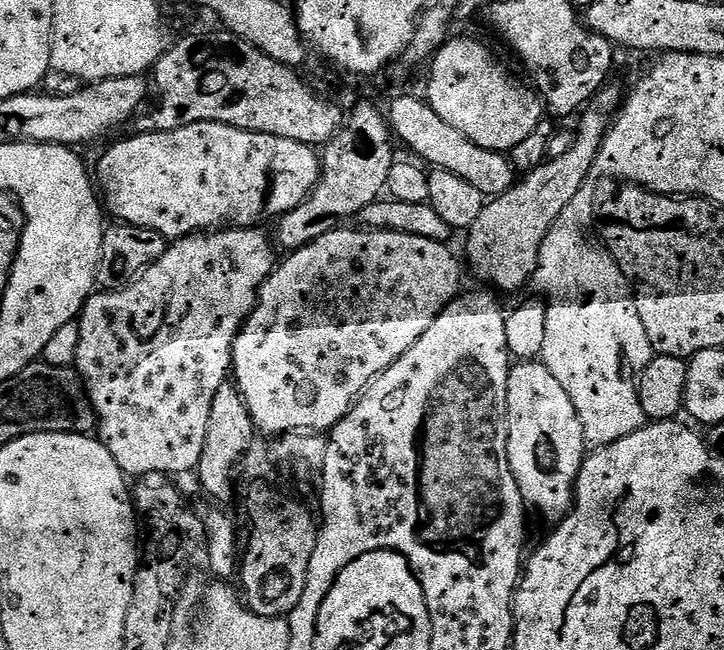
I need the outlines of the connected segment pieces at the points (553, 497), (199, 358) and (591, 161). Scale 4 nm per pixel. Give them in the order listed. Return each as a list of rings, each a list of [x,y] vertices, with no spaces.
[[[543,362],[517,363],[508,374],[508,461],[525,505],[532,507],[533,504],[540,512],[567,513],[572,506],[576,475],[584,465],[585,455],[584,427],[574,402],[570,402],[570,394],[562,390],[558,378],[550,374]]]
[[[228,226],[207,234],[183,236],[182,239],[169,243],[166,251],[132,284],[125,288],[97,291],[89,295],[84,307],[80,309],[80,338],[74,367],[82,378],[84,388],[88,392],[88,401],[92,403],[98,417],[98,439],[106,446],[106,450],[110,450],[114,462],[118,462],[125,477],[150,478],[154,472],[169,472],[172,476],[178,475],[179,472],[195,473],[202,458],[202,450],[206,446],[206,425],[210,422],[210,406],[214,402],[214,394],[218,394],[218,386],[222,386],[229,379],[232,370],[232,347],[249,314],[256,308],[257,292],[278,263],[278,256],[272,253],[273,241],[269,233],[267,236],[262,229],[260,226]]]
[[[605,86],[596,93],[594,99],[583,109],[579,117],[580,128],[575,129],[576,137],[574,146],[562,158],[545,160],[539,164],[533,172],[527,173],[519,182],[512,185],[506,194],[489,199],[484,205],[482,214],[478,214],[474,226],[467,229],[468,236],[468,260],[472,263],[472,268],[485,280],[493,289],[501,288],[504,292],[516,292],[528,279],[535,277],[538,272],[538,254],[542,242],[546,238],[548,231],[554,226],[554,222],[565,212],[574,202],[574,198],[581,195],[584,179],[588,175],[593,175],[596,159],[600,153],[600,148],[604,144],[604,135],[608,133],[610,118],[615,117],[622,104],[622,92],[613,86]]]

